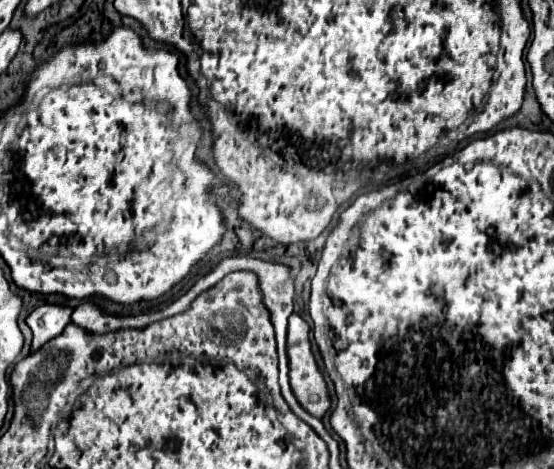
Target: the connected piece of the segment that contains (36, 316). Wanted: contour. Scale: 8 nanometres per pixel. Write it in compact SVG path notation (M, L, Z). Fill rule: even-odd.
M42 305L42 307L34 309L26 319L26 325L34 333L32 353L38 351L52 337L60 335L64 331L64 327L70 323L70 315L72 315L72 309L60 307L60 305Z

